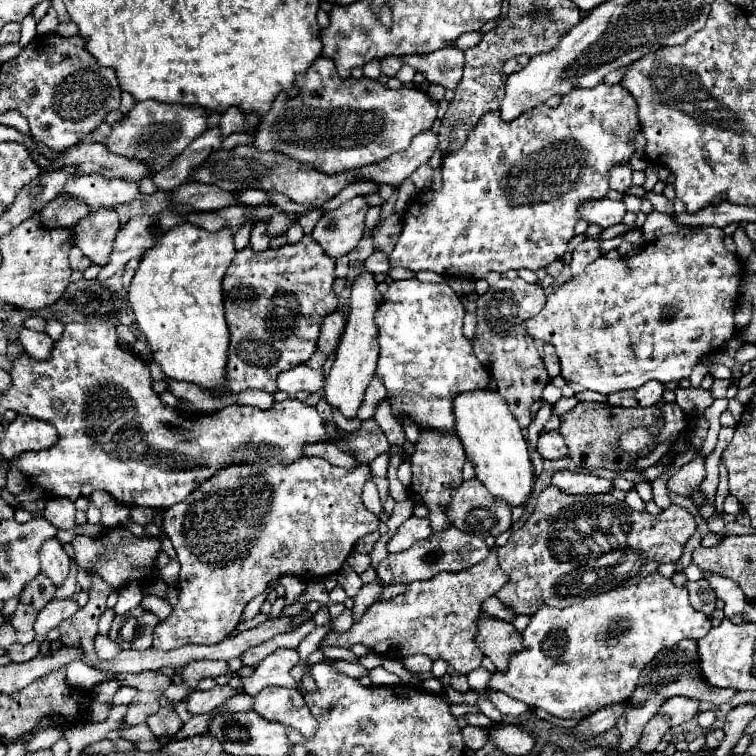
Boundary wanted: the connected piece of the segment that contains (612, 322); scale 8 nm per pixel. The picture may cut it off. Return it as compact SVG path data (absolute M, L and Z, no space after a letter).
M699 226L695 230L691 230L689 234L673 234L673 236L665 236L661 240L655 240L651 244L647 244L645 248L641 248L637 254L621 258L621 260L609 260L605 256L597 258L591 266L587 266L587 270L581 276L571 278L569 282L565 282L563 286L559 286L551 296L547 296L547 304L545 308L533 316L527 318L523 322L525 334L531 336L533 340L543 340L543 342L551 342L557 350L557 356L561 360L561 376L567 382L577 384L579 388L587 388L587 390L595 390L601 394L611 394L615 390L629 390L629 388L639 388L643 382L647 380L659 380L659 382L679 382L681 378L687 378L691 374L691 368L699 362L699 358L703 354L715 352L719 348L723 348L723 344L733 336L735 332L735 298L737 298L737 290L739 290L739 282L741 282L741 274L743 274L743 264L741 260L729 252L723 244L725 232L721 228L715 226Z

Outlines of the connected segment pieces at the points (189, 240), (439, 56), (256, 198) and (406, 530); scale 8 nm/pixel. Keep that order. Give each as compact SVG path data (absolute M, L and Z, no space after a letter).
M189 220L171 226L165 232L161 228L153 232L157 232L153 236L155 244L141 256L141 264L127 290L131 308L135 312L135 320L143 330L143 334L147 336L147 342L153 350L153 358L163 368L167 378L187 380L209 390L227 392L227 388L223 386L223 378L229 348L229 328L223 312L221 282L231 260L237 254L231 236L233 232L227 226L221 228L219 232L209 232L197 224L191 224Z
M443 48L443 50L435 50L433 54L425 54L425 56L419 56L419 54L403 56L401 60L403 60L403 64L409 64L417 72L425 74L427 82L441 84L451 90L463 78L465 60L463 60L463 52L457 48Z
M247 190L237 194L237 200L241 204L255 204L255 206L273 206L273 202L269 200L269 194L263 190Z
M411 516L409 520L405 520L395 536L387 542L387 552L393 554L393 552L401 552L401 550L407 550L411 548L411 544L415 544L417 540L423 540L423 538L429 538L431 536L431 526L429 526L429 520L427 518L417 518L417 516Z

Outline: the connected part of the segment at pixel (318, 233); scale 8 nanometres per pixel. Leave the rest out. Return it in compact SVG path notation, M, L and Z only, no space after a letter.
M365 196L341 204L337 210L327 212L315 226L313 238L321 244L327 256L339 258L351 252L363 236L365 214L369 210Z

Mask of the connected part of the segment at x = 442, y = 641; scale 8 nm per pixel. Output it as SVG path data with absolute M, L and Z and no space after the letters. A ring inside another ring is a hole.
M489 554L473 568L455 574L443 572L427 582L411 582L405 594L389 600L377 600L347 632L331 630L329 634L325 634L321 644L343 648L365 644L373 652L379 652L387 658L407 658L421 652L427 654L431 660L447 660L459 674L469 674L471 670L481 666L483 658L483 652L473 640L481 604L485 598L493 596L505 582L507 576L499 570L497 556Z

